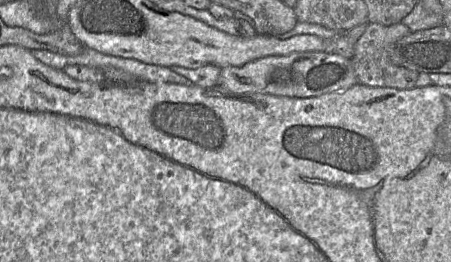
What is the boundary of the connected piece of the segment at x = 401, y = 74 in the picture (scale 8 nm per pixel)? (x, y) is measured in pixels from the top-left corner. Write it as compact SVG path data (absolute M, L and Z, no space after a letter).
M368 22L365 32L354 46L351 58L357 78L357 84L371 87L387 87L395 89L412 89L420 73L394 64L391 60L391 48L401 38L411 31L402 22L392 25L382 25Z

